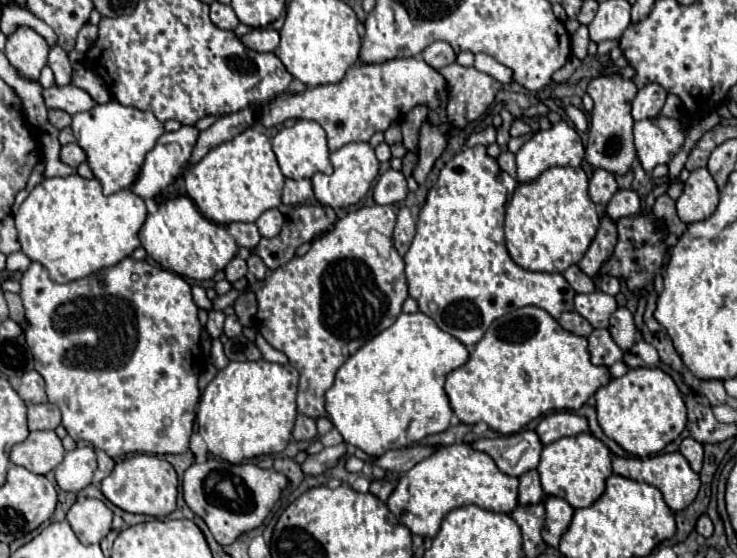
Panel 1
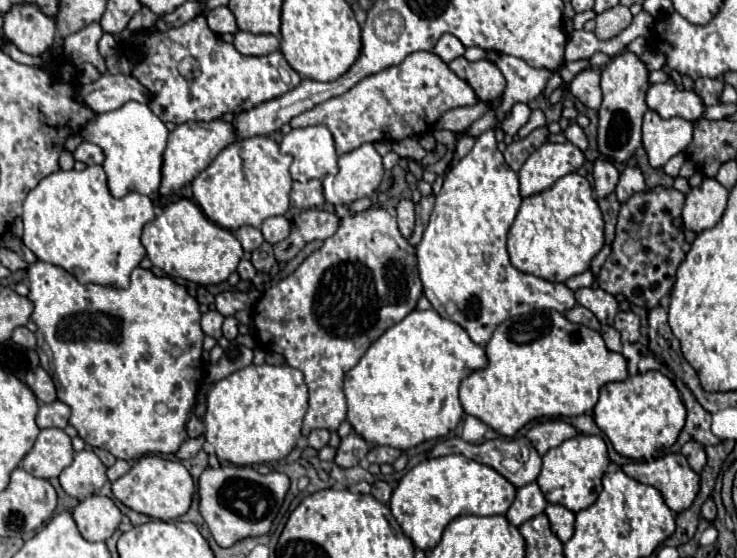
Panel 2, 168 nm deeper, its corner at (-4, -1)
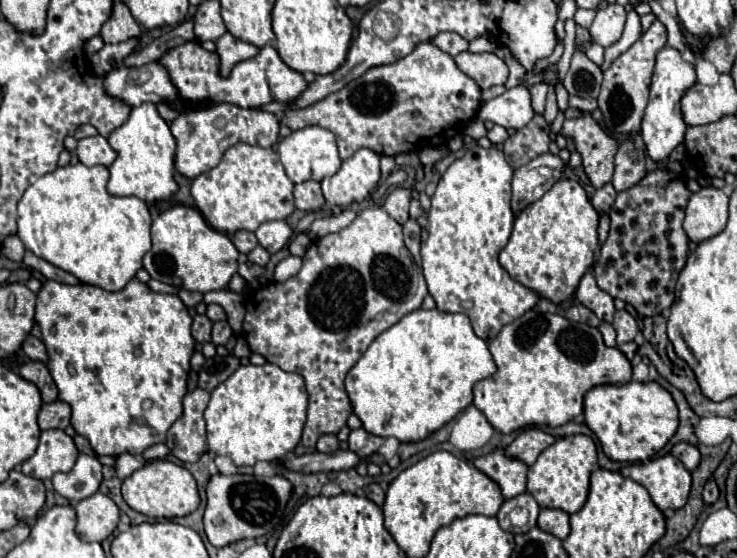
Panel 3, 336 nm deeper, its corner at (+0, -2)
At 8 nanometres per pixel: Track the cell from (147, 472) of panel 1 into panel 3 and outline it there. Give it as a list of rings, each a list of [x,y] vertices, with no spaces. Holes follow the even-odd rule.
[[[148,460],[140,470],[124,478],[122,496],[132,510],[152,518],[180,518],[194,512],[200,504],[194,476],[186,468],[168,460]]]

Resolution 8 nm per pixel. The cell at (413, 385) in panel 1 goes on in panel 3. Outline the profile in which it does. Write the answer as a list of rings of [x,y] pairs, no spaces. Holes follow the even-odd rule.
[[[414,310],[400,322],[384,330],[360,356],[346,374],[346,392],[354,414],[360,418],[368,434],[380,438],[398,438],[400,442],[420,442],[440,430],[458,412],[472,404],[472,388],[478,380],[496,372],[496,364],[488,352],[488,344],[480,340],[466,314],[446,314],[440,310]]]

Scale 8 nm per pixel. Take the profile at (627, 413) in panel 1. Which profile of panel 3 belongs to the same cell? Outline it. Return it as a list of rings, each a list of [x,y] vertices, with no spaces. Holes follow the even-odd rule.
[[[626,382],[594,386],[584,398],[586,426],[596,434],[604,454],[616,462],[648,462],[678,428],[678,408],[658,382]]]

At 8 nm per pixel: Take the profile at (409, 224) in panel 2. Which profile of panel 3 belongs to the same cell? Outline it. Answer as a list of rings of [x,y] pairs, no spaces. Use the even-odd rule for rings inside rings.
[[[398,188],[394,190],[386,202],[384,202],[384,210],[398,222],[398,224],[404,224],[410,214],[408,214],[408,202],[410,202],[410,190],[404,190],[404,188]]]

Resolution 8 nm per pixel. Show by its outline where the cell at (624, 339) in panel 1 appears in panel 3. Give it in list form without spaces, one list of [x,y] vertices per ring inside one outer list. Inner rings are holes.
[[[618,310],[618,312],[616,312],[612,326],[614,326],[616,332],[618,332],[618,336],[616,336],[616,344],[618,344],[618,346],[624,344],[624,342],[634,340],[634,336],[638,334],[636,320],[634,320],[626,310]]]

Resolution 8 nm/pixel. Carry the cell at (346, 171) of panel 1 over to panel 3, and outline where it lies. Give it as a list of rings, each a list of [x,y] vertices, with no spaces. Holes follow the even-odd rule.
[[[362,148],[354,156],[342,162],[340,170],[328,178],[328,192],[324,198],[328,204],[344,206],[362,202],[370,196],[380,180],[380,154]]]

